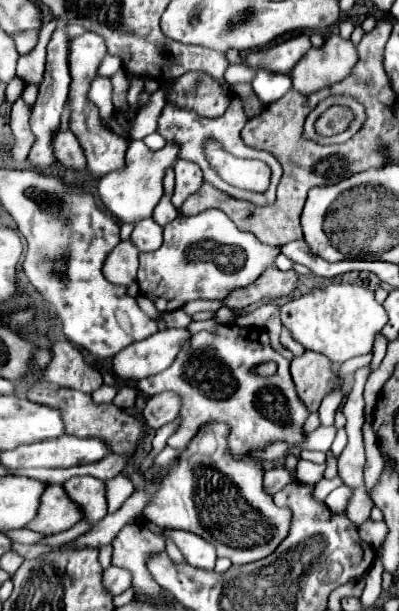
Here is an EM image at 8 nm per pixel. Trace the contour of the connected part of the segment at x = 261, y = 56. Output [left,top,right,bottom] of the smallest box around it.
[245,34,311,74]

